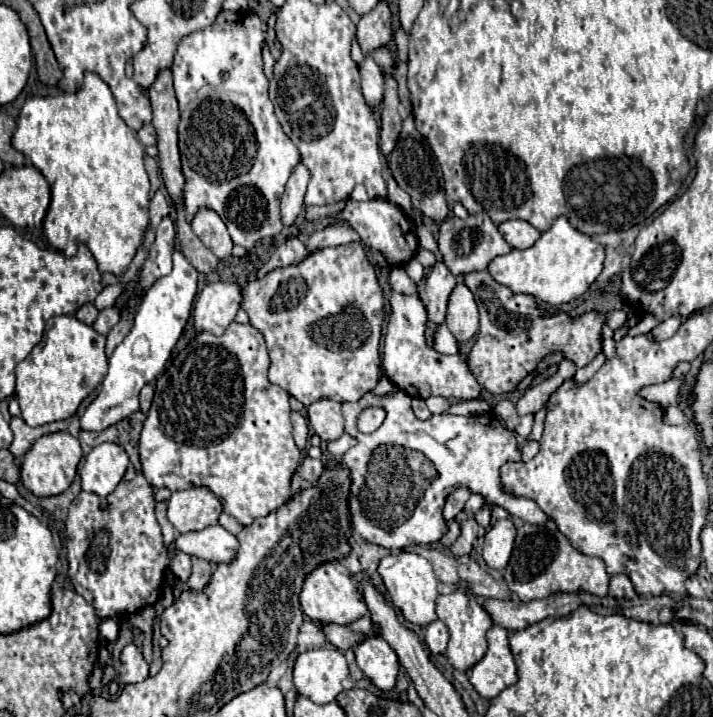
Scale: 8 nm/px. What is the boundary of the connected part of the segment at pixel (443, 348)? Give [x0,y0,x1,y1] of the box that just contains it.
[432,324,458,354]

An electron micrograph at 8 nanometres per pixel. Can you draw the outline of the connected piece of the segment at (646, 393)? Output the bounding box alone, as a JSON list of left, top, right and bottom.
[640,380,682,406]

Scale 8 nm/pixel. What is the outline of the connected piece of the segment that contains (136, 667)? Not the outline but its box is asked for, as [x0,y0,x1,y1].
[118,644,148,684]

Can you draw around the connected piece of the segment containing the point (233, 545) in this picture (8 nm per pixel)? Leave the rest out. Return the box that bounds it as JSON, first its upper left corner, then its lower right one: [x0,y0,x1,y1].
[176,526,238,564]

